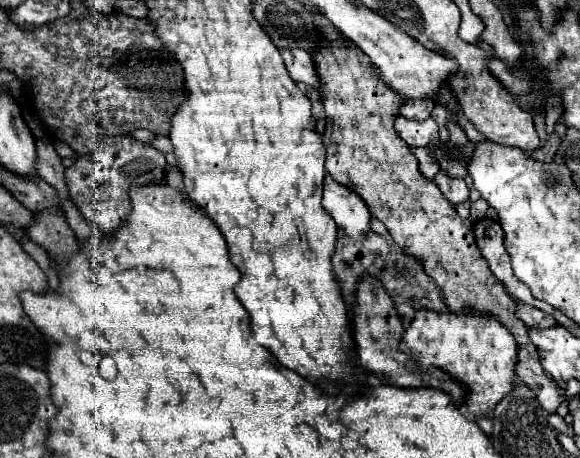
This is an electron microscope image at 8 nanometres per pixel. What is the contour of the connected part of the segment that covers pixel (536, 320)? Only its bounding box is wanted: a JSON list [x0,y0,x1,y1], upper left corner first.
[516,301,556,329]

